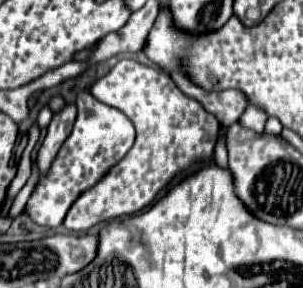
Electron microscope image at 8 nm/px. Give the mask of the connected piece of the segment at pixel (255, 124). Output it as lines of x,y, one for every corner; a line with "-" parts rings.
249,105
249,107
245,109
245,113
241,115
241,119
239,119
239,123
241,123
241,125
245,125
245,127
249,127
249,129
257,131
257,133
261,133
261,131
263,131
265,121
267,121
265,111
261,111
261,107
253,107
253,105

